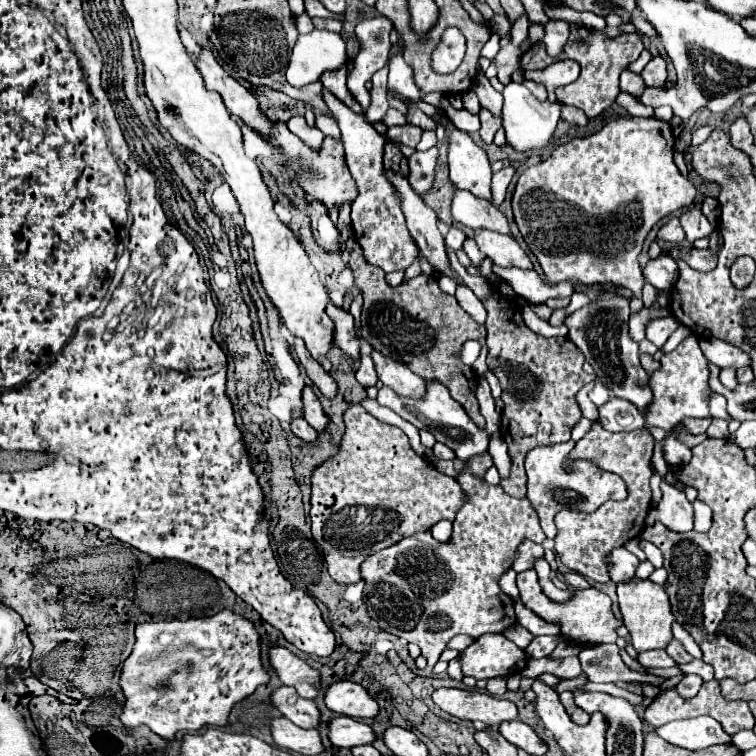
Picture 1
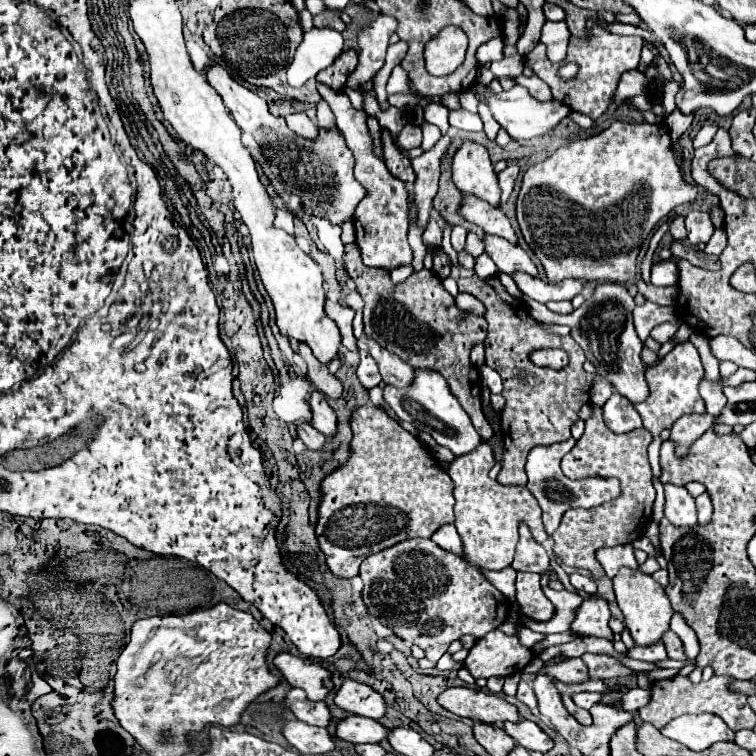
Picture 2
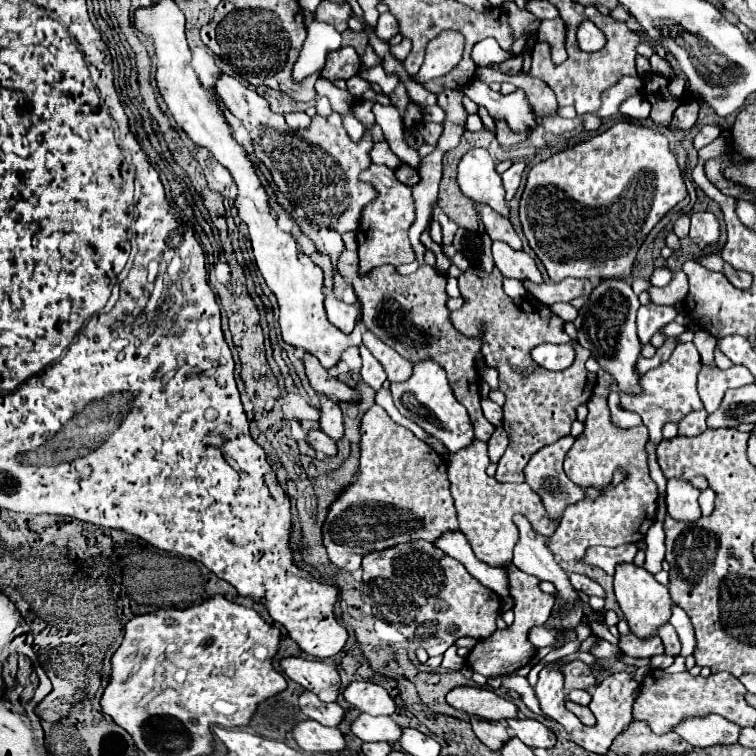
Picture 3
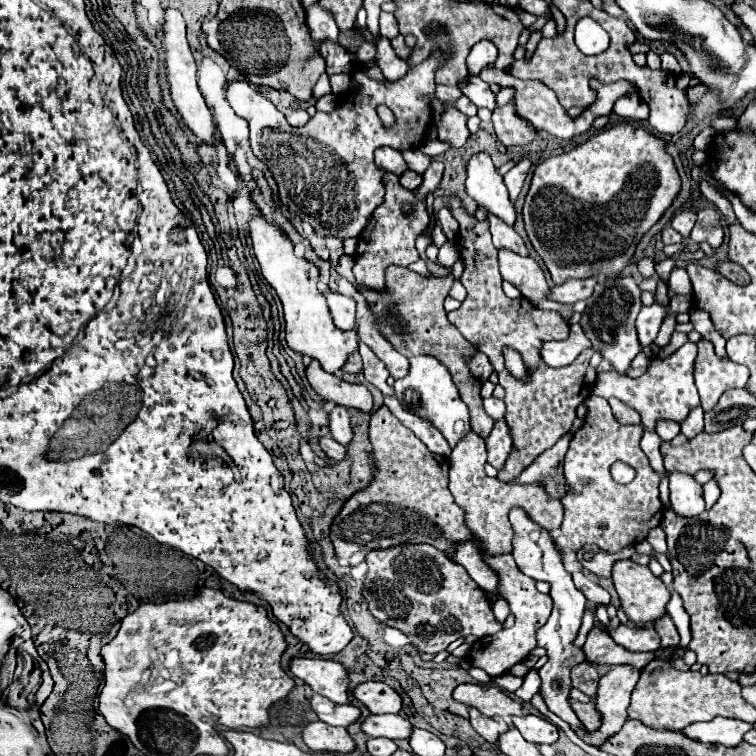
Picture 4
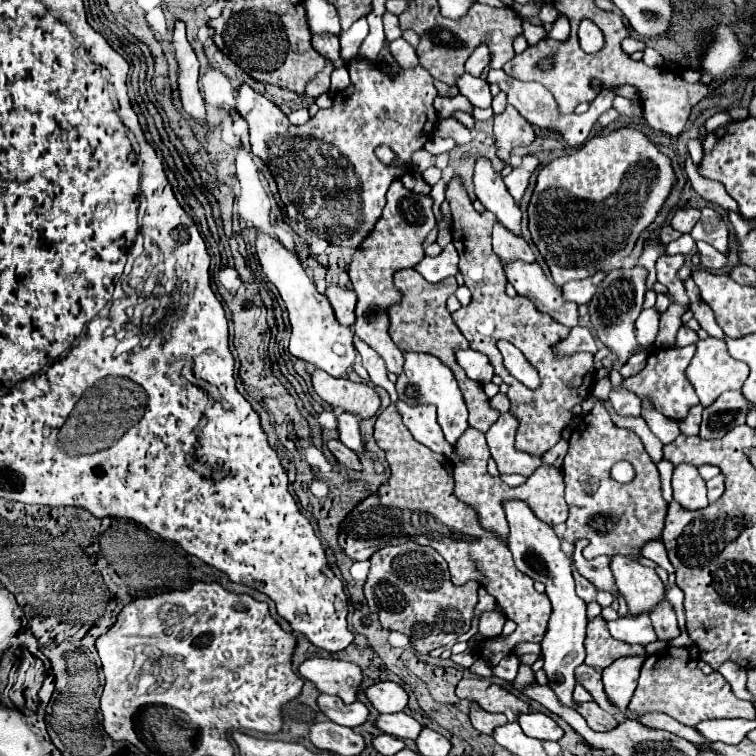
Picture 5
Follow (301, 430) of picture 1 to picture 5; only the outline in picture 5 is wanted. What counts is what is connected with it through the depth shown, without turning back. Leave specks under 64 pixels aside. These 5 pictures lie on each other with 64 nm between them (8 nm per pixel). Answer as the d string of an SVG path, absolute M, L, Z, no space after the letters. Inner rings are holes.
M330 440L326 446L328 446L328 450L338 458L340 464L344 464L344 466L348 466L348 468L352 468L352 470L364 470L364 466L362 466L358 454L352 452L350 448L346 448L340 440Z

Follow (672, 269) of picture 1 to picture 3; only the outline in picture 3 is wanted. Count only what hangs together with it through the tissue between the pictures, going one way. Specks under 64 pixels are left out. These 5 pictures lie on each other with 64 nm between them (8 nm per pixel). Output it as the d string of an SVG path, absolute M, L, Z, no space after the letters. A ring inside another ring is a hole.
M656 268L652 274L652 284L658 288L664 288L672 278L672 270L670 268Z

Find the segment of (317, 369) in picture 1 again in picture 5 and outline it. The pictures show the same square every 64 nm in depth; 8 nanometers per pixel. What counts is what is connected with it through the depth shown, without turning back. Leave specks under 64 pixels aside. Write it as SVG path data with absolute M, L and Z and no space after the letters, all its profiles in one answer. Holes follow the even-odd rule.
M322 370L312 372L312 384L316 394L330 406L350 412L362 420L372 418L380 408L380 396L368 384L356 384L346 378L332 378Z

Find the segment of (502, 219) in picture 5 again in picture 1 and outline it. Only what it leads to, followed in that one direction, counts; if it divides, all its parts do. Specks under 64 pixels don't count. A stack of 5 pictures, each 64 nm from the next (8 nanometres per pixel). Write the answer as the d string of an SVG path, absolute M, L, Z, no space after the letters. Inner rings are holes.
M444 116L444 126L450 130L450 180L458 190L468 190L478 198L492 200L492 168L486 150L478 146L466 132L456 130L452 122Z

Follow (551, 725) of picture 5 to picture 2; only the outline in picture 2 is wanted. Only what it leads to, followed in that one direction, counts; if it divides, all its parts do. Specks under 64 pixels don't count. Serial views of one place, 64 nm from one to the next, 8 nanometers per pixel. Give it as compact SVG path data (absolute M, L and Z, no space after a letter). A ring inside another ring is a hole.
M520 720L520 722L504 722L504 730L522 744L526 750L538 750L548 752L554 746L554 740L532 720Z

